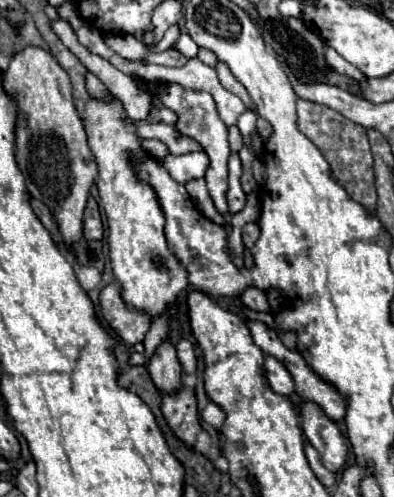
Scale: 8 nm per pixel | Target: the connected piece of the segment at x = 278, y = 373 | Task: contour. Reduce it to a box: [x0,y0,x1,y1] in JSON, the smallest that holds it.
[264,355,294,395]

